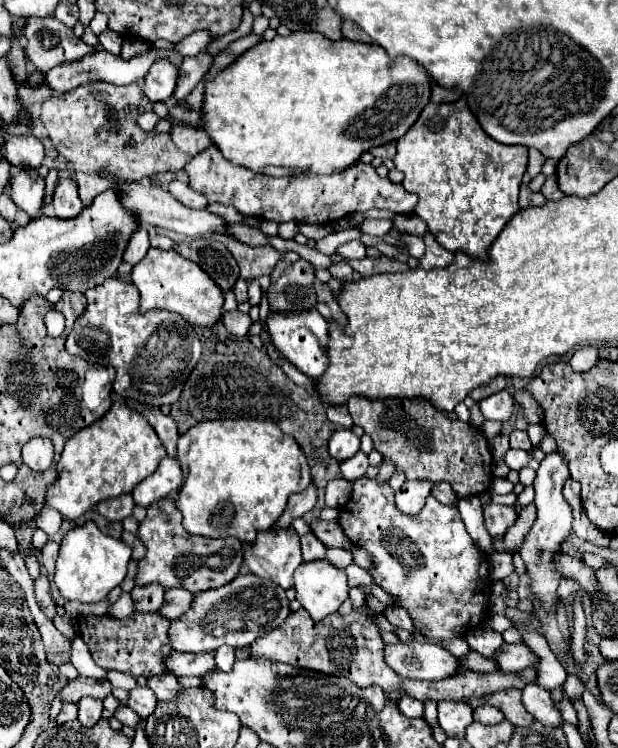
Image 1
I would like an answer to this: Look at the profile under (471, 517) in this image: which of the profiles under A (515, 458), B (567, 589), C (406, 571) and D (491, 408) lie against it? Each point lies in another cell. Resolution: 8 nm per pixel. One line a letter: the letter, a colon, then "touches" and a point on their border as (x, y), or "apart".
A: apart
B: apart
C: touches (468, 532)
D: apart

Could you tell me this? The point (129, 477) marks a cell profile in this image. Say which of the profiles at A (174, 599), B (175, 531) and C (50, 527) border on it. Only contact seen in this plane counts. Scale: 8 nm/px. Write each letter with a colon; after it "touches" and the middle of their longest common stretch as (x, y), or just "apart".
A: apart
B: apart
C: touches (55, 508)

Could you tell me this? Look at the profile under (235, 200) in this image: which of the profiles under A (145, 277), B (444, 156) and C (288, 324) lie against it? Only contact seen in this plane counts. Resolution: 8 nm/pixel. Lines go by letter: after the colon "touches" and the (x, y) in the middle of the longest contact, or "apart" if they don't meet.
A: apart
B: touches (411, 192)
C: apart

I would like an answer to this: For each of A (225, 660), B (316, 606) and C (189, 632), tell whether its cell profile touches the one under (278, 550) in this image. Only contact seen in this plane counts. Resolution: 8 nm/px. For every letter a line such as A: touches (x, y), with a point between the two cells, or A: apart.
A: apart
B: touches (293, 573)
C: touches (268, 578)

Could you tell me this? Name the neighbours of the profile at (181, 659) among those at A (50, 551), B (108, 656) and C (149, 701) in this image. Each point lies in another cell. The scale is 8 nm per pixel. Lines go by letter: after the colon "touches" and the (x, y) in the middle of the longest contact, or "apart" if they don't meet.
A: apart
B: touches (164, 661)
C: apart

